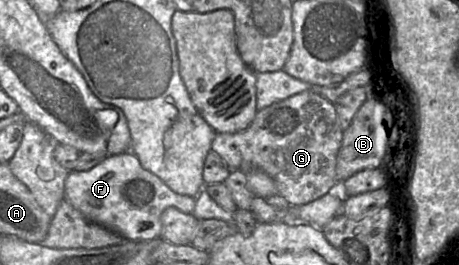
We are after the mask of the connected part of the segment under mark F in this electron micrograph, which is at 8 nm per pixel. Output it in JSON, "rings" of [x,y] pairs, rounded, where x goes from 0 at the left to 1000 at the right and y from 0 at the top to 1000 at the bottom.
{"rings":[[[285,570],[235,589],[192,645],[153,645],[142,683],[139,751],[192,830],[248,872],[275,906],[320,909],[346,898],[349,815],[366,781],[414,808],[427,747],[386,732],[349,672],[312,634]]]}

